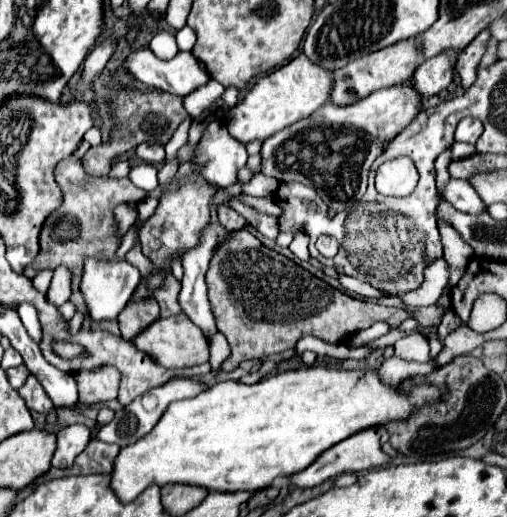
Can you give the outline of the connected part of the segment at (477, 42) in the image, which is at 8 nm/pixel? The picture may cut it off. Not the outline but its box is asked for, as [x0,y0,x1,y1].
[456,30,490,90]

